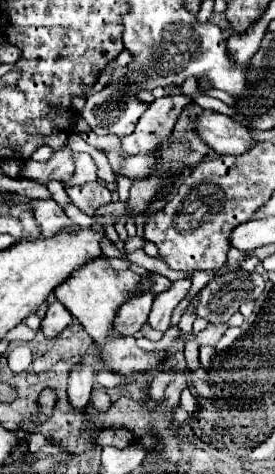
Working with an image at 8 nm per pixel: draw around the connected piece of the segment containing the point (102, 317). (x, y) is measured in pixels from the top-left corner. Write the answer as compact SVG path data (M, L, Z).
M97 258L91 260L83 266L79 266L65 282L61 282L57 286L57 290L53 290L55 298L83 324L83 328L93 336L95 344L101 348L103 360L109 366L111 372L121 374L121 376L129 376L135 378L137 374L147 374L151 372L157 362L161 362L165 356L169 356L169 352L143 352L141 348L137 348L135 338L123 338L117 336L113 330L111 320L115 320L117 308L129 300L129 296L135 294L137 288L137 280L141 276L135 274L133 270L121 270L115 274L115 270L111 268L107 258Z

